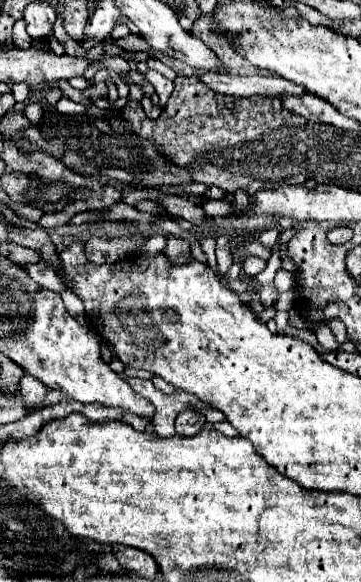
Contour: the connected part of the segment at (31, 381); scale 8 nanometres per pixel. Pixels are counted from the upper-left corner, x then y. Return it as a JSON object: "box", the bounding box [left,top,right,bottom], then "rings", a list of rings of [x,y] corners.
{"box":[20,374,46,410],"rings":[[[28,374],[22,378],[22,390],[20,390],[24,404],[28,410],[34,410],[42,404],[42,400],[46,398],[46,386],[42,386],[42,382],[38,382],[36,378],[30,378]]]}

